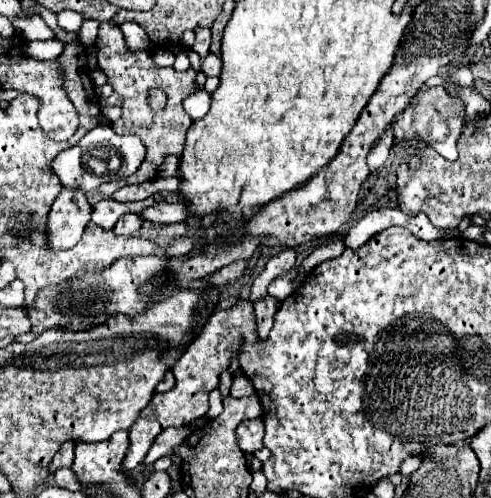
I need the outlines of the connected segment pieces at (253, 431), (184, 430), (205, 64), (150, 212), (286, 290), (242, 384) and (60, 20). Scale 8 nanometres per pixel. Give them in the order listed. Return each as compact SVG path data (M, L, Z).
M253 418L253 420L245 420L243 424L239 424L237 440L239 440L241 450L245 454L253 454L253 452L261 450L263 448L263 434L265 434L263 418Z
M189 426L169 427L163 430L163 432L155 438L155 442L153 442L151 450L147 452L143 464L149 466L149 464L153 464L153 462L159 460L159 458L169 456L177 446L181 446L181 444L185 442L185 438L187 438L189 434L191 434Z
M209 54L205 58L201 58L201 72L205 76L219 76L221 72L221 58L215 54Z
M155 202L147 210L143 210L139 216L143 222L151 222L151 224L175 224L175 222L185 222L187 212L183 212L181 202L177 204Z
M275 278L275 280L269 284L269 292L275 294L275 298L285 300L285 298L291 296L291 292L293 292L293 282L287 280L287 278Z
M241 374L235 376L233 378L233 386L231 386L231 396L233 398L243 398L243 396L251 396L251 394L255 394L255 388L249 382L249 378L245 378Z
M59 12L57 14L57 24L59 28L67 30L67 32L79 32L81 28L81 16L77 12Z

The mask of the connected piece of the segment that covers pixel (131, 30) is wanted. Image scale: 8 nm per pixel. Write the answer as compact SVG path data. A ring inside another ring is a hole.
M123 22L119 28L123 30L125 40L127 40L127 44L129 44L131 50L139 50L139 48L147 50L151 46L149 36L145 34L145 30L137 22Z

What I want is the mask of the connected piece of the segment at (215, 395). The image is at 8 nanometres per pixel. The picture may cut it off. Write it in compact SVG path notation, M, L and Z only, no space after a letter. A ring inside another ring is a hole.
M216 388L209 394L209 410L207 416L211 419L216 418L223 411L223 402L220 390Z

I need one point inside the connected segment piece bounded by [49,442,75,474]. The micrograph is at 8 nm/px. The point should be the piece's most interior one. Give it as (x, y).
(64, 458)

